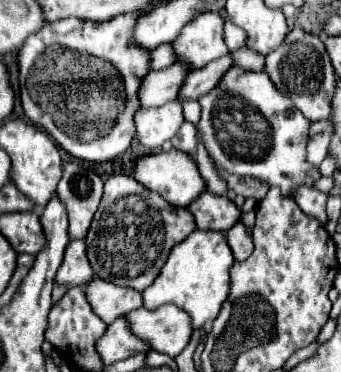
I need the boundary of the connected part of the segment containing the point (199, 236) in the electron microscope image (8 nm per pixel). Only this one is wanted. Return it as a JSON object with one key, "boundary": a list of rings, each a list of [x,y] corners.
{"boundary":[[[196,229],[184,243],[172,249],[172,255],[164,263],[160,275],[154,279],[152,287],[144,289],[144,307],[158,309],[160,305],[172,303],[192,317],[192,327],[200,329],[204,323],[214,321],[222,303],[230,295],[230,267],[234,265],[232,249],[224,233],[200,231]]]}

